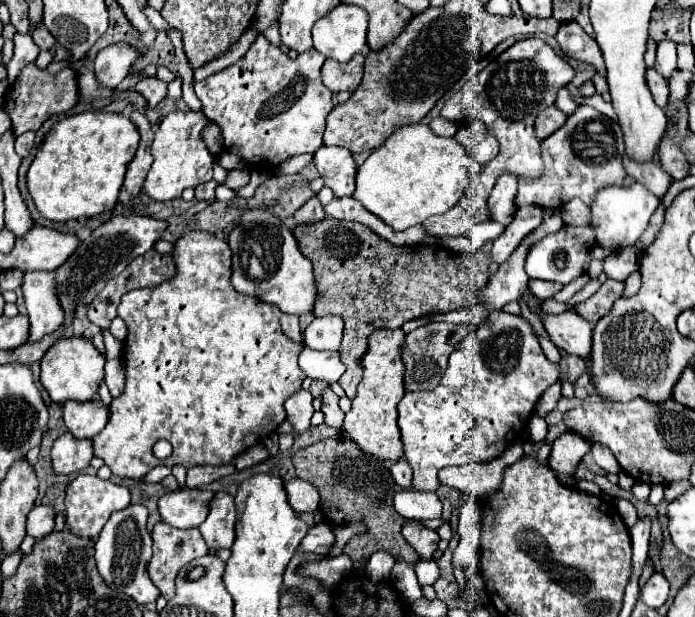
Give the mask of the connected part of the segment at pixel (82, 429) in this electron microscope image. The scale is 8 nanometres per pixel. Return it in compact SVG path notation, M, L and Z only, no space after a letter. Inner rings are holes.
M66 401L62 411L68 431L78 439L92 439L106 427L108 421L108 407L100 401Z

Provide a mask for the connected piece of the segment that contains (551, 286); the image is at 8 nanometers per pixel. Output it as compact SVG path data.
M530 279L528 289L530 289L538 299L544 301L544 299L556 295L556 293L562 289L562 285L560 285L560 283L554 283L554 281L538 281L538 279Z

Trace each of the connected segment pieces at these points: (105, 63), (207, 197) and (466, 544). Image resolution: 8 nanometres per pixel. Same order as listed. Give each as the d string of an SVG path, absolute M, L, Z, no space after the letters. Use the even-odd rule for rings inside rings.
M116 43L106 49L102 49L94 61L96 77L102 85L114 89L132 69L132 65L142 57L142 53L128 45L128 43Z
M208 181L208 183L202 183L196 187L196 199L198 201L214 201L214 189L216 189L216 181Z
M468 497L458 511L458 535L460 543L454 551L454 563L466 567L478 565L480 553L480 509L472 497Z

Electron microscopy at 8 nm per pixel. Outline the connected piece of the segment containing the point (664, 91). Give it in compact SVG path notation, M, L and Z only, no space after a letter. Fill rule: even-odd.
M652 67L646 69L646 85L650 87L654 103L658 107L666 107L666 103L668 103L668 81L662 75L658 75L658 71L654 71Z

